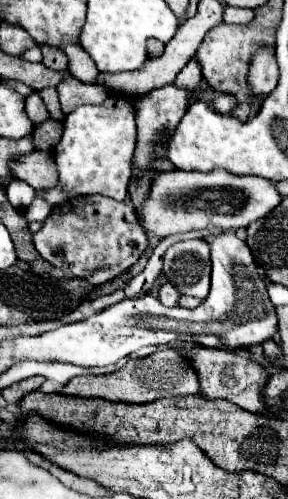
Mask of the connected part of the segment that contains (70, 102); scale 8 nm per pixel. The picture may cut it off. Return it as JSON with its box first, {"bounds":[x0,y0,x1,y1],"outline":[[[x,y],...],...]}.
{"bounds":[56,70,110,114],"outline":[[[68,70],[64,72],[64,80],[56,86],[56,90],[58,90],[64,114],[72,112],[74,108],[78,108],[82,104],[104,102],[104,98],[110,92],[108,88],[88,88],[86,84],[80,84],[80,80],[76,80]]]}

